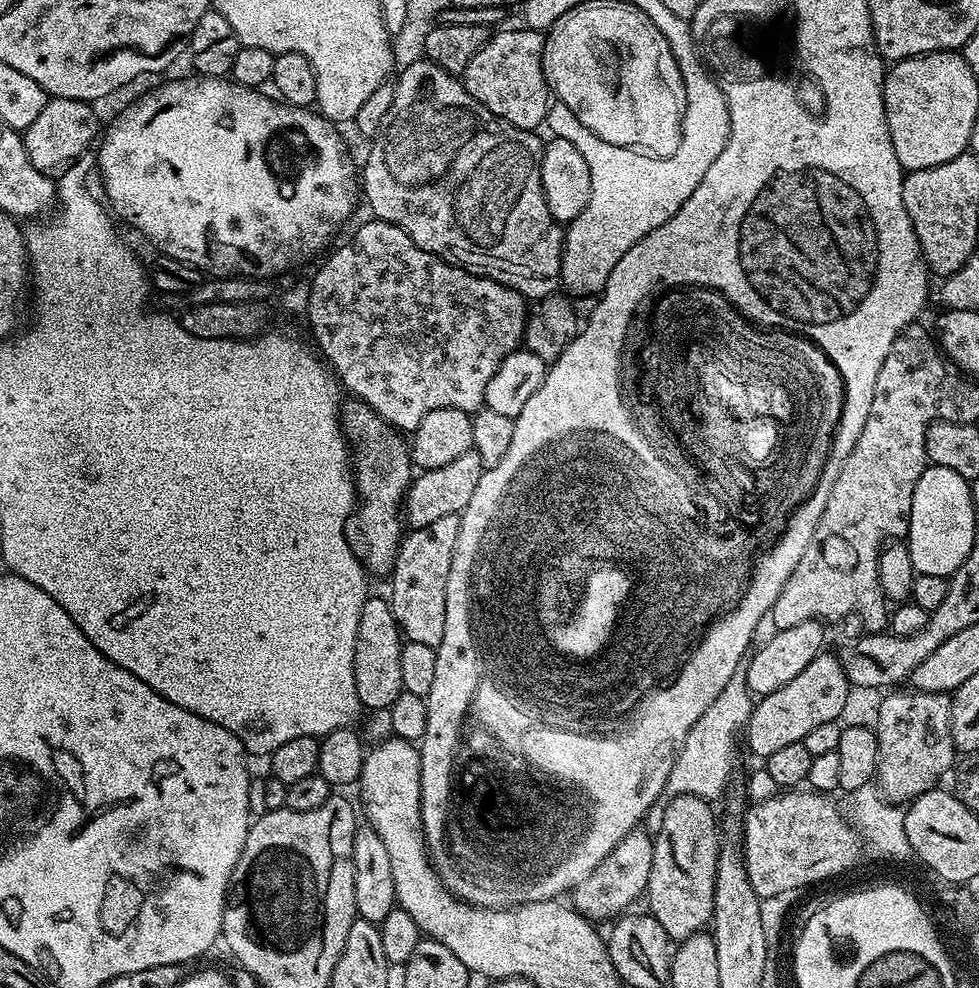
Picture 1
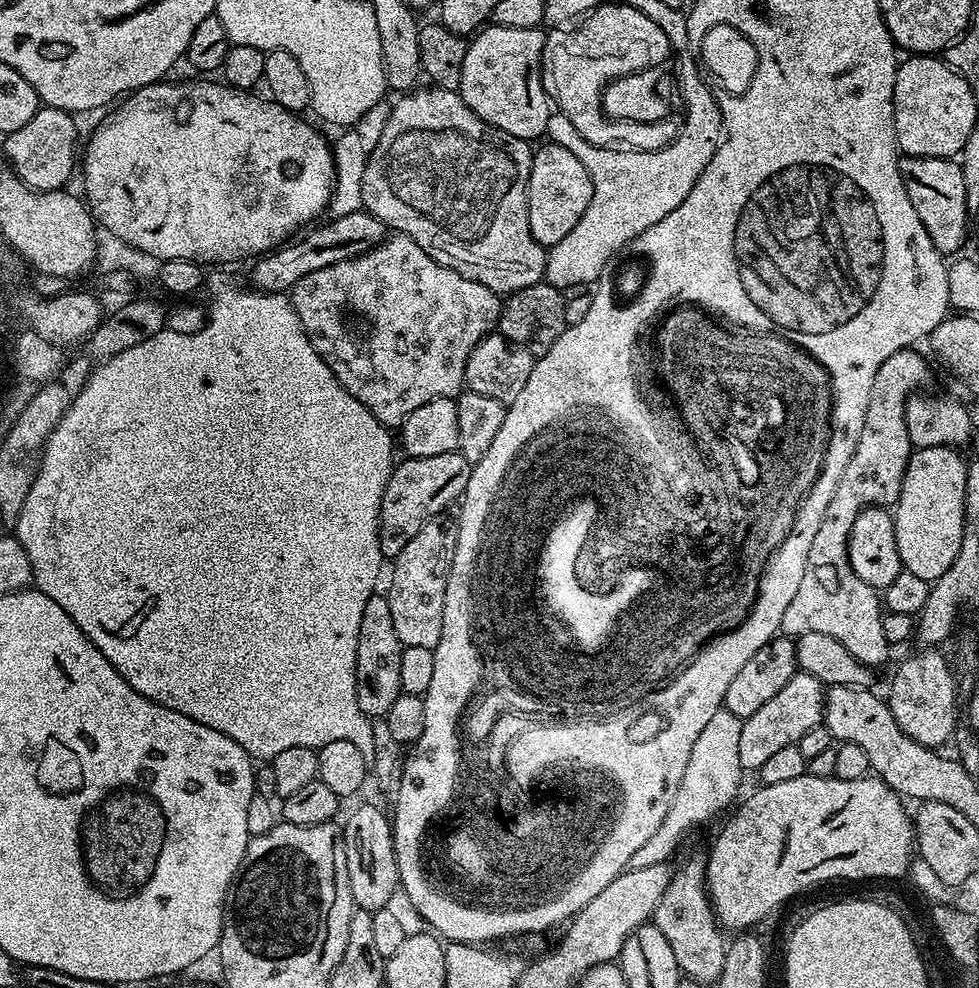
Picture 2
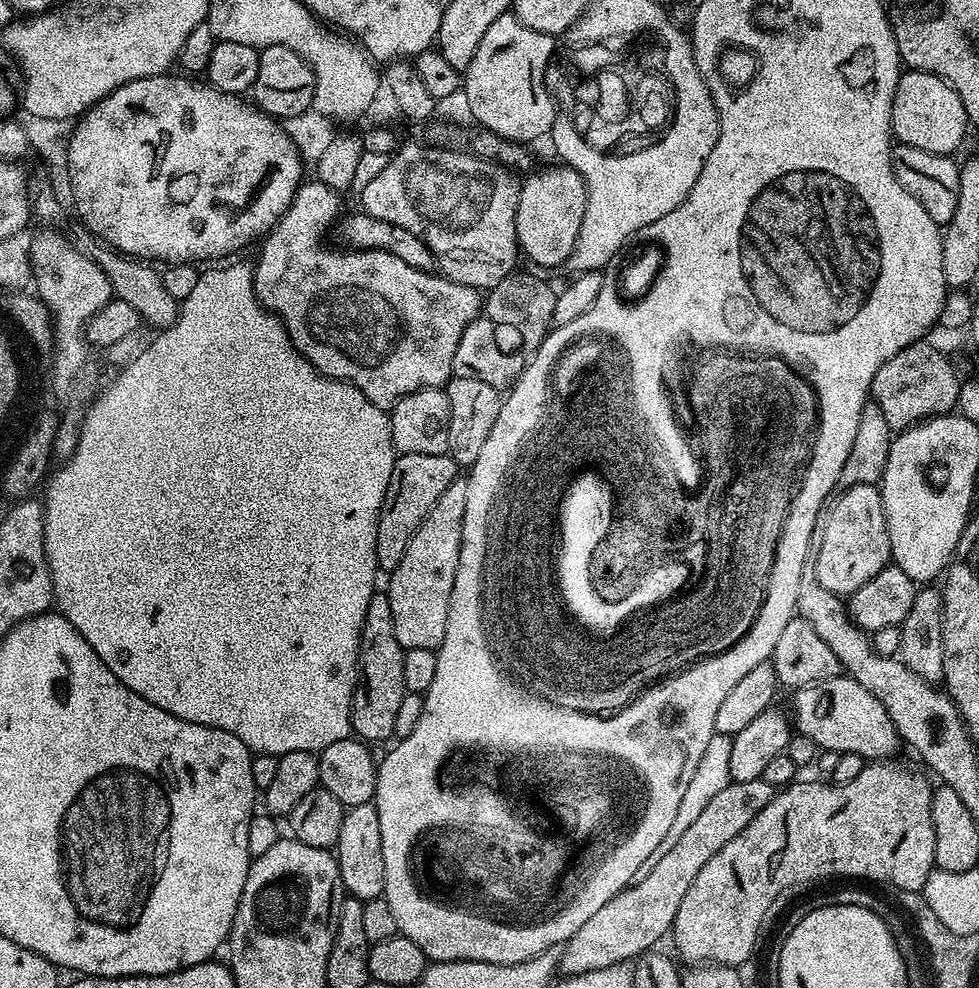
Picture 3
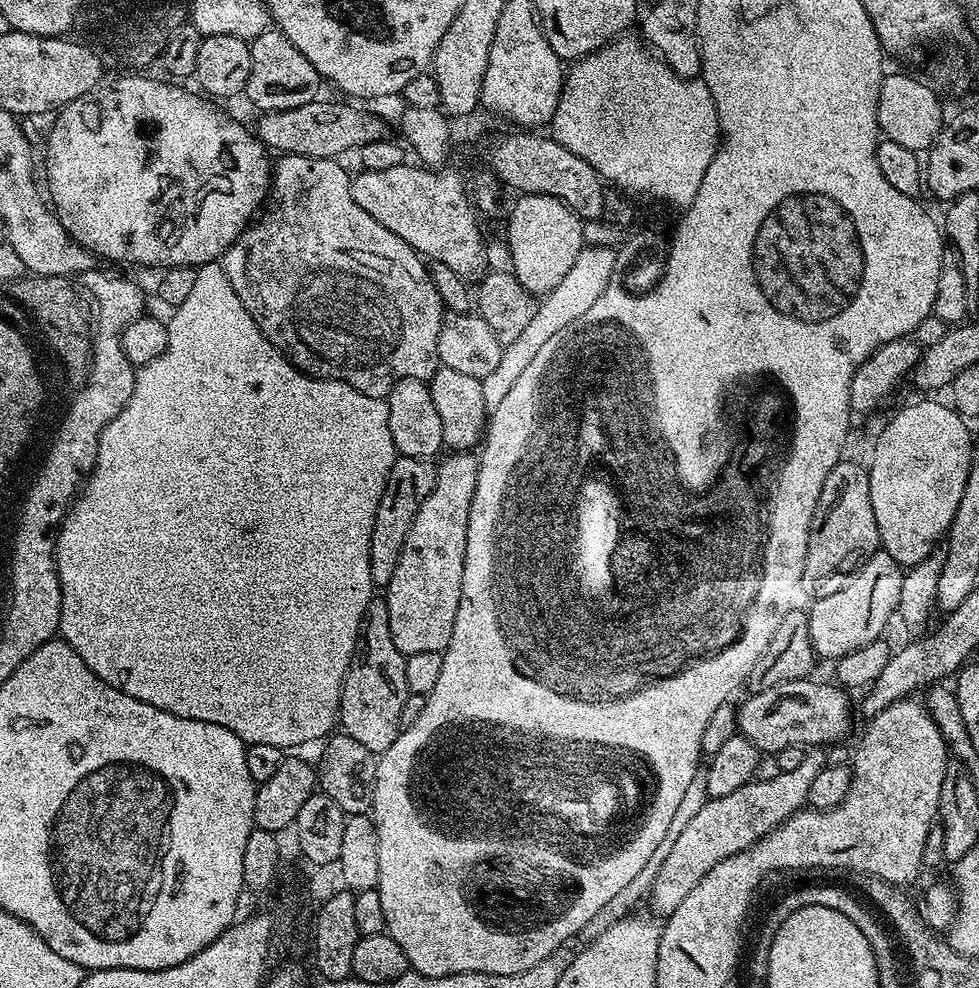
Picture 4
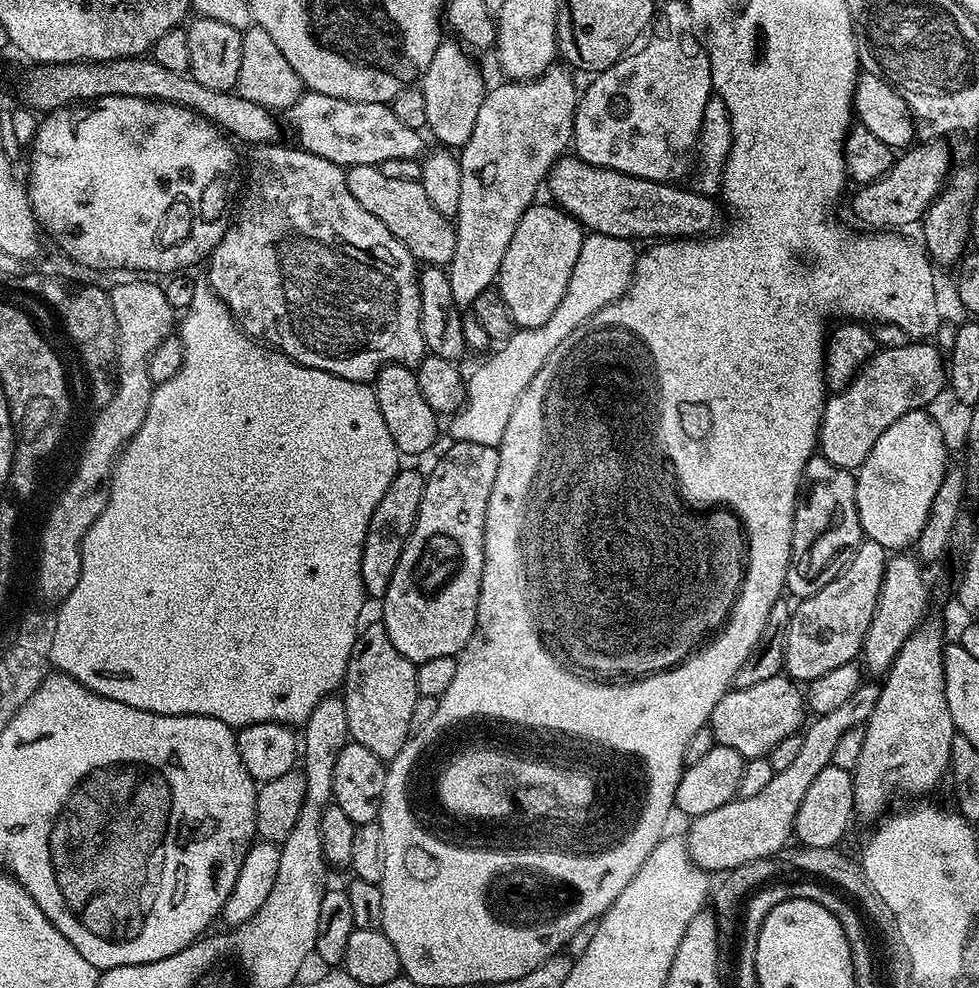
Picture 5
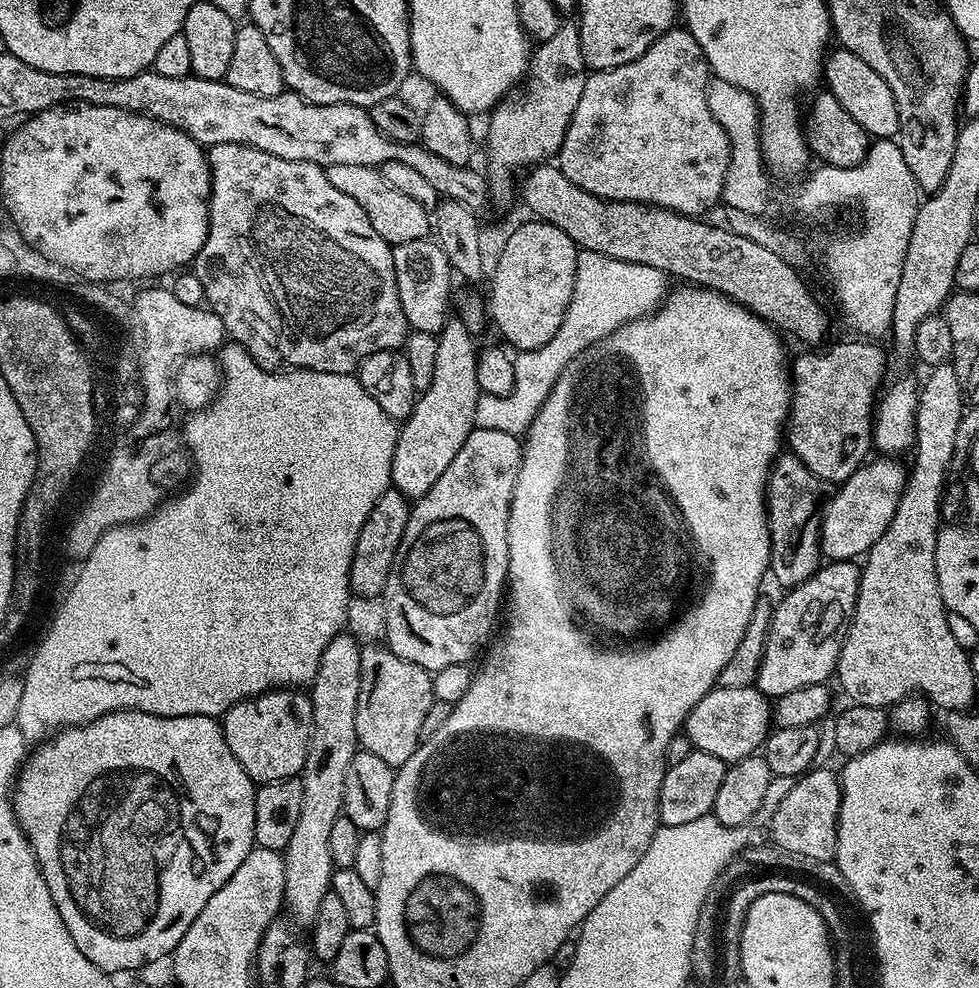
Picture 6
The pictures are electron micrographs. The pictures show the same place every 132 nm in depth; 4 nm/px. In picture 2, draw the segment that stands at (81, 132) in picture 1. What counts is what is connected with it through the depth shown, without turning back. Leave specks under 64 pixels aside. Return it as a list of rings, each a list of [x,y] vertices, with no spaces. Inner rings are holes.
[[[41,106],[22,126],[22,130],[14,130],[3,137],[4,152],[12,159],[11,167],[17,176],[29,178],[31,187],[37,192],[55,192],[63,189],[64,184],[72,176],[72,167],[78,164],[78,137],[75,132],[73,113],[63,112],[57,108]]]

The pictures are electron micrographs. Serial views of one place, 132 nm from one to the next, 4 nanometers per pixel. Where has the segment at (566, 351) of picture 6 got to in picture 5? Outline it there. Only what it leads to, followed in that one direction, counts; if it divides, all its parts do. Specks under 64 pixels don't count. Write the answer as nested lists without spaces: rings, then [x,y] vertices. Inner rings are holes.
[[[596,233],[585,235],[582,250],[578,250],[578,262],[574,262],[574,274],[570,274],[570,286],[566,286],[558,310],[554,310],[542,326],[513,331],[512,337],[503,341],[487,357],[489,360],[485,364],[478,365],[472,376],[470,372],[464,390],[464,406],[455,417],[455,442],[478,442],[478,446],[499,448],[502,434],[506,434],[506,422],[510,422],[510,414],[518,398],[522,398],[522,390],[526,390],[534,374],[542,370],[542,362],[554,354],[558,342],[569,336],[581,322],[623,296],[632,283],[637,259],[638,250],[631,240]]]

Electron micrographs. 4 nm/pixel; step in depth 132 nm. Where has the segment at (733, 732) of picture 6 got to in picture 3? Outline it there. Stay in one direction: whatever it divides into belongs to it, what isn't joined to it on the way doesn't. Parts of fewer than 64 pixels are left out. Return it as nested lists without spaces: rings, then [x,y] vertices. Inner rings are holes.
[[[841,674],[830,678],[826,682],[811,684],[809,688],[798,688],[791,693],[792,712],[790,720],[795,731],[799,735],[810,738],[816,743],[817,749],[826,752],[845,752],[846,754],[858,754],[865,762],[884,762],[902,748],[902,741],[894,722],[890,722],[890,714],[886,714],[886,706],[866,690],[856,680],[847,674]]]

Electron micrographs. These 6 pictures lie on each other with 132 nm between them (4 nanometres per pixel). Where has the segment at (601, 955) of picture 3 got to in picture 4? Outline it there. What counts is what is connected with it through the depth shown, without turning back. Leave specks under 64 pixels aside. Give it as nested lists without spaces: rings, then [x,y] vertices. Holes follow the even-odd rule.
[[[812,746],[805,751],[802,763],[794,770],[780,772],[778,778],[754,778],[730,794],[708,798],[702,810],[683,828],[666,862],[658,871],[658,876],[654,878],[650,893],[651,911],[660,918],[674,914],[674,910],[682,906],[686,894],[690,894],[690,890],[694,890],[694,886],[698,886],[698,882],[702,882],[702,878],[706,878],[714,866],[718,866],[718,862],[754,846],[766,834],[770,834],[770,830],[805,807],[808,804],[810,785],[825,763],[825,749]]]

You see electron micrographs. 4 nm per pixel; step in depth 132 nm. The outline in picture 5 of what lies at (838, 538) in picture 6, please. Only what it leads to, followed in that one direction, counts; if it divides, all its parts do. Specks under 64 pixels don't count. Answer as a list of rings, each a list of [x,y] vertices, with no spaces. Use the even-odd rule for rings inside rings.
[[[924,410],[902,414],[902,418],[894,422],[894,426],[886,426],[886,430],[882,430],[882,438],[874,442],[874,450],[870,450],[866,462],[856,472],[856,501],[862,530],[867,539],[878,542],[878,546],[889,550],[908,550],[915,545],[922,534],[922,528],[926,526],[934,494],[938,494],[944,472],[950,467],[944,432],[928,414]]]

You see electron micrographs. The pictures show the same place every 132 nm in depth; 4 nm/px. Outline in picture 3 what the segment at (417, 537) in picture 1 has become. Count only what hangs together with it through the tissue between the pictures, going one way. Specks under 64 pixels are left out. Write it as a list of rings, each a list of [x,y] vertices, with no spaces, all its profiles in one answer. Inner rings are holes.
[[[457,478],[446,486],[442,498],[434,502],[430,514],[410,538],[398,566],[387,577],[390,614],[394,614],[394,634],[405,650],[435,650],[446,634],[446,618],[450,610],[450,594],[454,590],[454,574],[462,546],[462,526],[466,518],[467,479]]]

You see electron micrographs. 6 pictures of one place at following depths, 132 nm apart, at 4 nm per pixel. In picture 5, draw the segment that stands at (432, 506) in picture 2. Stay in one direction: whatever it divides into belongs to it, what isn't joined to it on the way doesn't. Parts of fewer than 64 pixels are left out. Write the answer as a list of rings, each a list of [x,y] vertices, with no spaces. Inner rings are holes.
[[[408,466],[401,467],[386,494],[382,494],[382,502],[378,502],[374,514],[370,514],[370,526],[362,546],[362,586],[369,597],[383,598],[390,586],[390,578],[394,578],[394,566],[398,566],[398,558],[412,533],[418,506],[422,506],[425,479],[423,471],[420,473]]]

